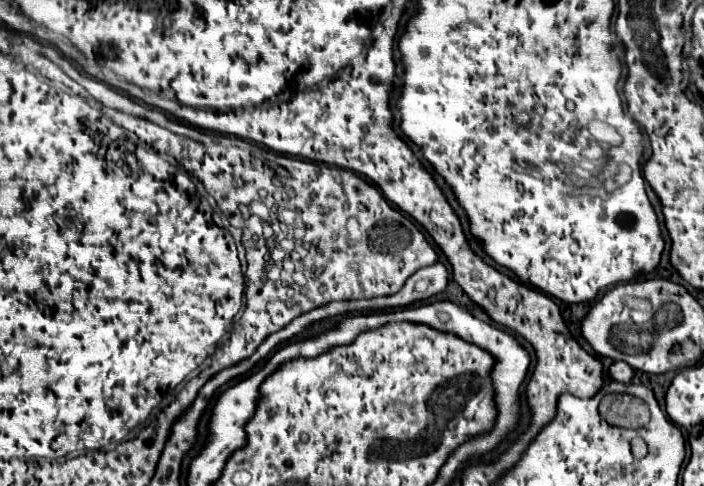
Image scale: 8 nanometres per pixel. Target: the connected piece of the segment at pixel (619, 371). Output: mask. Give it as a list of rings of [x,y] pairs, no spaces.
[[[613,362],[611,368],[609,368],[609,374],[611,374],[613,380],[617,380],[617,382],[625,382],[625,384],[627,384],[627,382],[633,380],[635,370],[633,370],[629,364],[625,364],[625,362]]]

